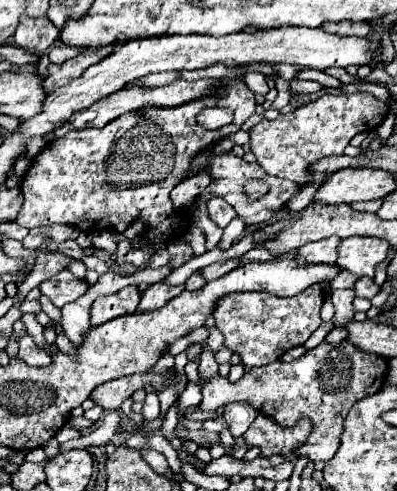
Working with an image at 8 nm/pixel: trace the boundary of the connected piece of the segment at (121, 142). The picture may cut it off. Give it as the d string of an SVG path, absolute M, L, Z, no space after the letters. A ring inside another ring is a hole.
M243 80L231 82L231 86L225 90L225 96L219 98L219 102L215 104L213 100L201 98L201 100L193 100L189 104L177 106L177 108L149 108L143 112L131 112L125 114L113 122L109 122L109 126L103 128L85 128L85 130L71 130L67 132L61 140L53 140L51 144L47 144L31 162L31 168L27 170L21 190L25 196L23 208L17 214L17 224L25 226L25 228L37 228L37 226L45 226L45 224L67 224L67 226L75 226L83 232L97 232L97 230L113 230L117 234L123 234L133 222L143 220L147 224L147 232L145 238L149 238L151 242L173 242L179 240L187 228L189 228L189 214L183 214L179 210L175 210L169 192L187 176L191 176L193 170L193 160L199 154L205 154L209 150L213 150L213 146L233 134L241 130L241 124L255 112L255 98L253 92L243 84ZM203 108L231 108L235 114L235 120L215 132L207 132L205 128L201 128L197 124L197 114Z

